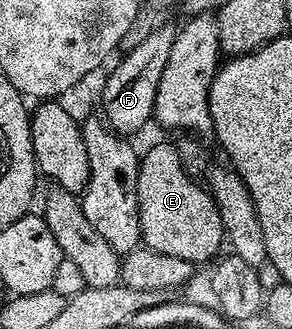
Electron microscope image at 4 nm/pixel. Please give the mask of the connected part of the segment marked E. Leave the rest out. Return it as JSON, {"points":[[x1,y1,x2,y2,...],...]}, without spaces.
{"points":[[158,142,147,154,141,155,138,164,140,228,145,249,201,264,219,257,218,249,224,246,224,231,213,196,205,185,197,186,189,172,177,145]]}

